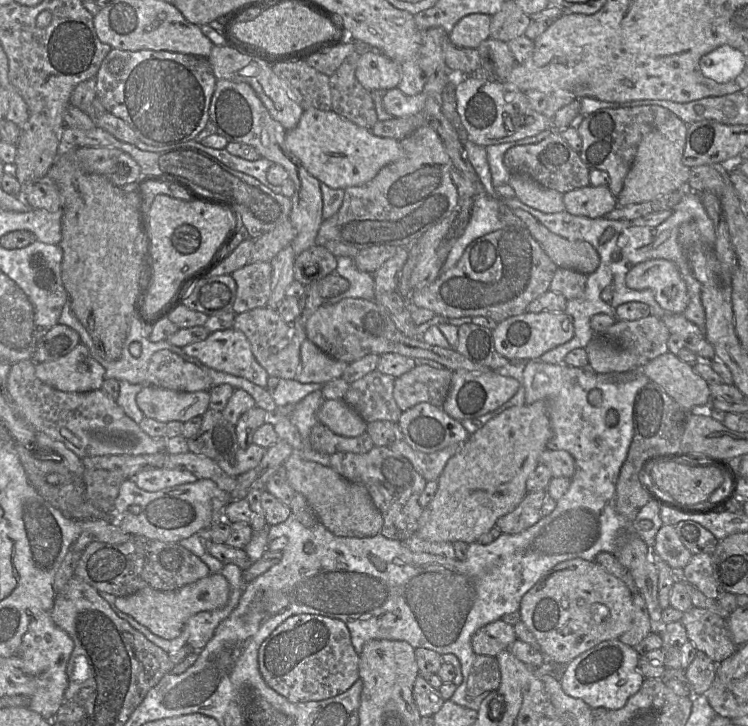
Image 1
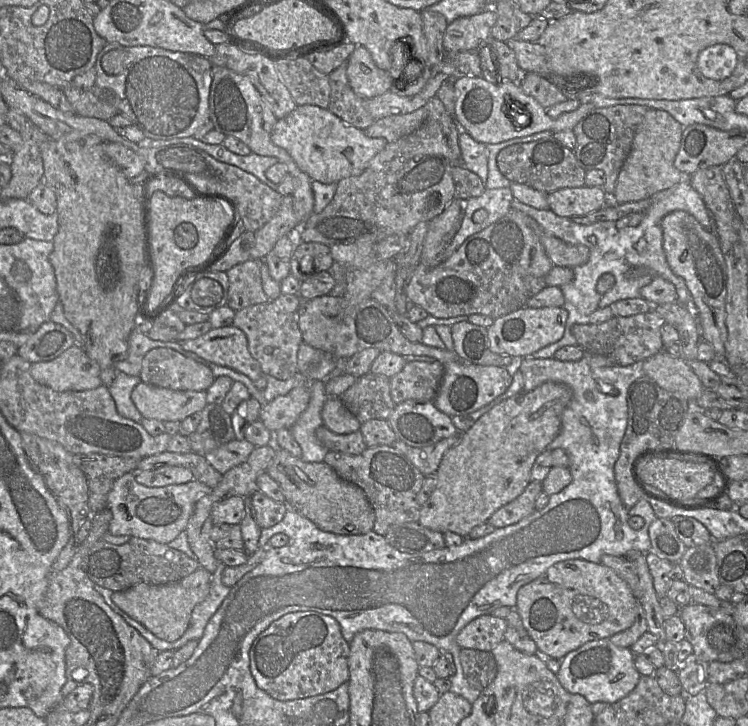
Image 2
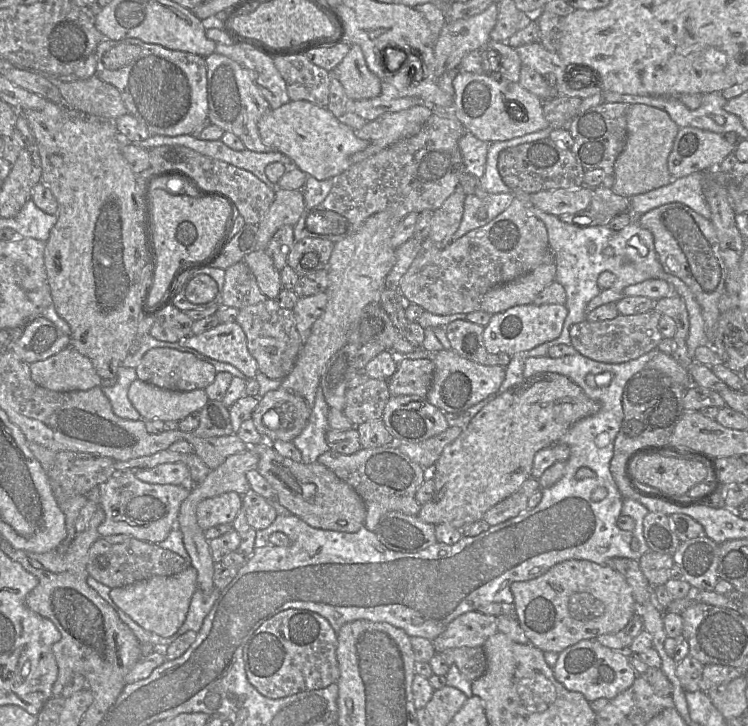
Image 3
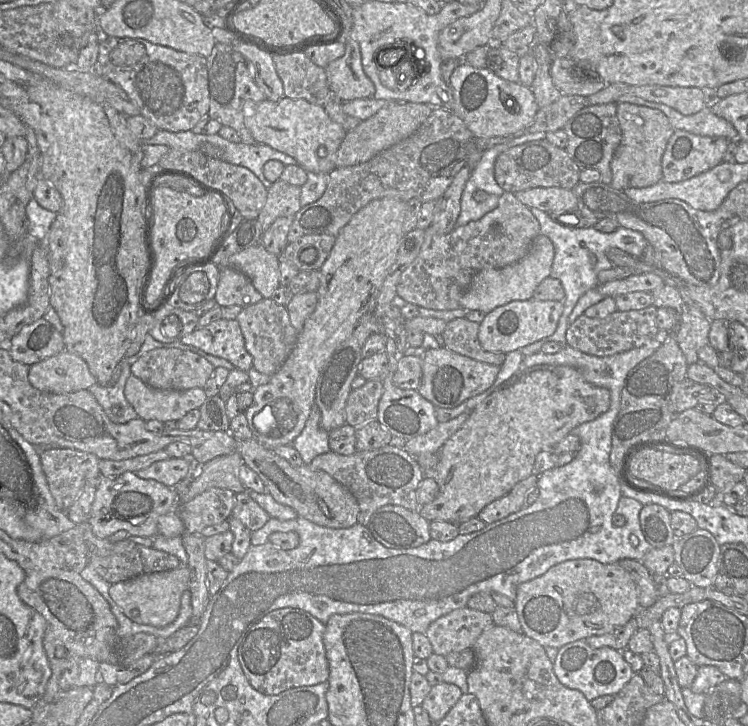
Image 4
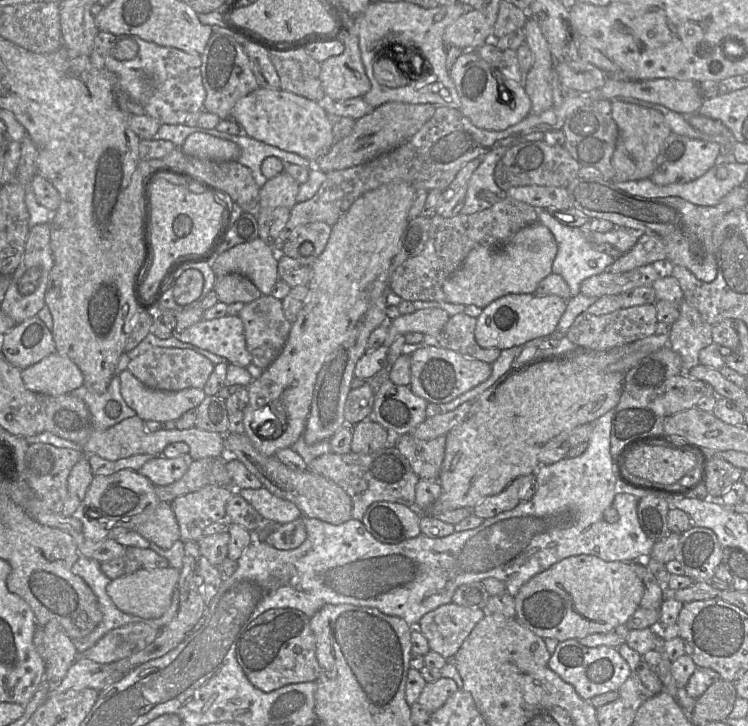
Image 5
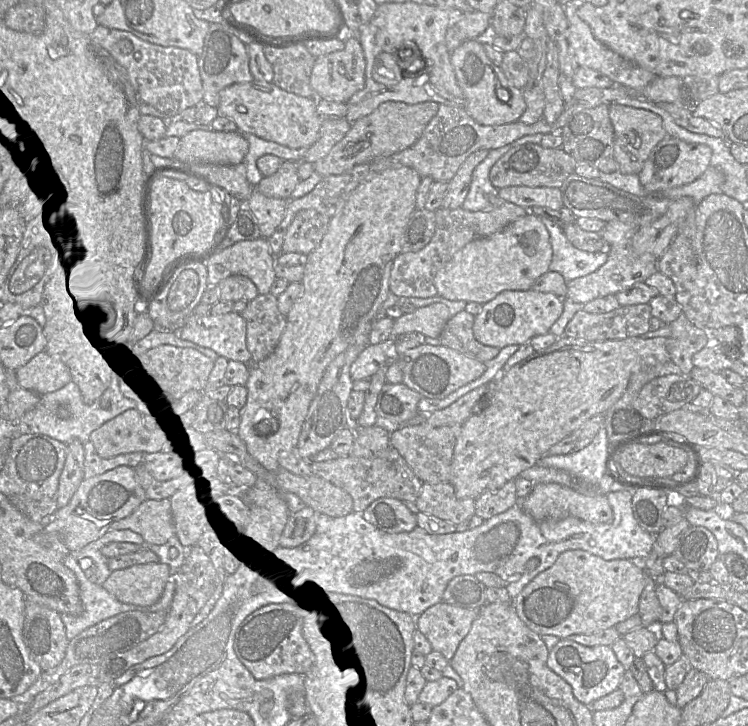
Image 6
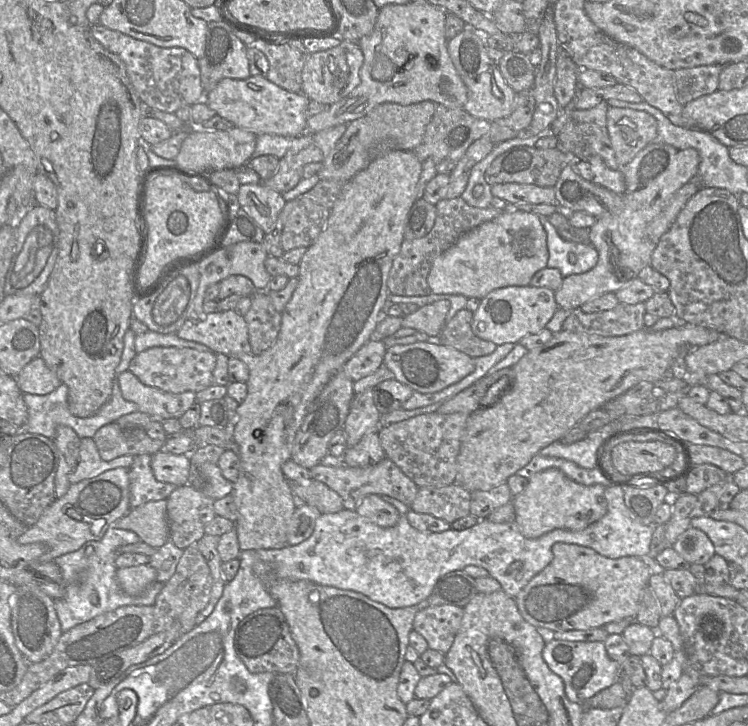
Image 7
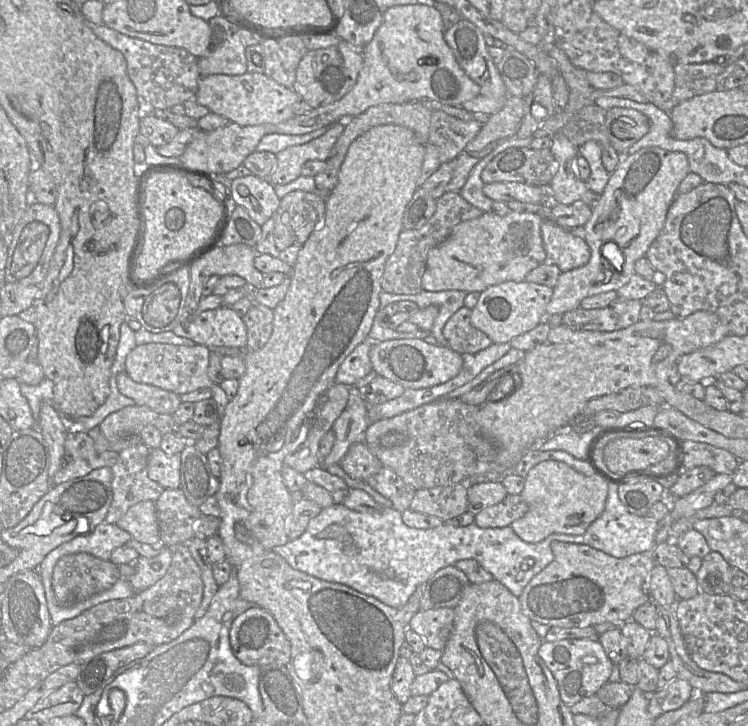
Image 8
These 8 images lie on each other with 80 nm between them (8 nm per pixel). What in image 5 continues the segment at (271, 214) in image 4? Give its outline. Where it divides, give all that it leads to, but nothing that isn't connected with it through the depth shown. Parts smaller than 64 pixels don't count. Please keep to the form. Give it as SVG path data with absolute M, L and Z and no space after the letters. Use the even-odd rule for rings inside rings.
M286 171L268 179L259 191L262 210L285 207L291 210L297 202L300 184Z

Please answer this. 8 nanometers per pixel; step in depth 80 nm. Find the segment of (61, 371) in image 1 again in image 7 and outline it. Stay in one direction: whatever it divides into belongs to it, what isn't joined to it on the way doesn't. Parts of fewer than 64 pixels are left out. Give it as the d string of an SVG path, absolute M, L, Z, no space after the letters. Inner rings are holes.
M40 356L31 360L15 379L24 394L46 395L62 384Z

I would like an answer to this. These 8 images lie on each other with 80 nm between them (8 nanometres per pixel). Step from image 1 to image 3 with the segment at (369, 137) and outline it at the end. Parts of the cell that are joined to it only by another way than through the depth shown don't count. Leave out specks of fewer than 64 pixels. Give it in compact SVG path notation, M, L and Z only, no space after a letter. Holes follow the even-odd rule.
M290 100L277 109L269 109L259 120L258 131L266 146L286 155L297 168L317 180L332 179L346 171L352 165L352 155L363 151L370 144L369 141L358 138L351 127L341 123L327 108L304 100Z

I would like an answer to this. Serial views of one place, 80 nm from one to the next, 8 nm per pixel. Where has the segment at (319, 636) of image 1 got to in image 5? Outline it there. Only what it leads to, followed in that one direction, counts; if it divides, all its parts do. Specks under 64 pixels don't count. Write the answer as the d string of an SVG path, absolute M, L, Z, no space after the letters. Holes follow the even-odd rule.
M291 608L269 609L256 617L239 637L236 659L248 680L263 692L288 684L315 682L321 674L310 618Z

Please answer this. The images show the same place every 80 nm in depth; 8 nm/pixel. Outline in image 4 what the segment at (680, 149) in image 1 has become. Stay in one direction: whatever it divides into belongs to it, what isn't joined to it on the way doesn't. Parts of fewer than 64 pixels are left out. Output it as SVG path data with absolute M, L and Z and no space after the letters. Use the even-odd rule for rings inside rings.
M626 102L617 103L616 113L622 139L611 161L612 187L624 191L662 181L662 156L675 131L666 115L658 109Z

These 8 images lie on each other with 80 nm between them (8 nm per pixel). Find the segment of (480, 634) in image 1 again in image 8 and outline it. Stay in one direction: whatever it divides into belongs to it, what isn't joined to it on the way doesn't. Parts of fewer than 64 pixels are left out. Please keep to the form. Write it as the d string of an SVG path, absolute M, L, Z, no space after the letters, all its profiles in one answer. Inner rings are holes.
M454 608L419 610L410 620L411 630L420 635L426 647L443 651L454 624Z

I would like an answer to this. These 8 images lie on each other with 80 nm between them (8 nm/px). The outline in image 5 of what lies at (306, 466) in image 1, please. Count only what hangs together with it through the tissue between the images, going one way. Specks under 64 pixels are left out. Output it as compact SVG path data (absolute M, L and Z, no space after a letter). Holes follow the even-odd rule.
M226 433L223 439L227 457L235 458L245 465L273 495L290 501L301 511L302 516L315 518L329 524L339 525L352 518L352 500L337 484L309 470L294 471L276 456L261 454L245 434Z

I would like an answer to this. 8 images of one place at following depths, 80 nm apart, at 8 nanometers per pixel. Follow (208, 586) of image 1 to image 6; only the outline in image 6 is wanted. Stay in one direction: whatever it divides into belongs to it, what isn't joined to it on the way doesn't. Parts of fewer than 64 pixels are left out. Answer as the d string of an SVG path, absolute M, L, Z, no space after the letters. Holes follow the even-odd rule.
M158 562L113 571L104 587L120 602L151 606L160 599L171 578L170 568Z

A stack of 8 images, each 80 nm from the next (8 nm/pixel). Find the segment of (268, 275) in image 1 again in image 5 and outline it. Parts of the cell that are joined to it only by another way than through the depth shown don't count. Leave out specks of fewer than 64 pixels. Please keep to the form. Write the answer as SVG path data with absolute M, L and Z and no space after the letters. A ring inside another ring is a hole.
M238 273L217 277L214 290L218 301L226 305L235 302L248 304L262 296L262 293L251 280Z

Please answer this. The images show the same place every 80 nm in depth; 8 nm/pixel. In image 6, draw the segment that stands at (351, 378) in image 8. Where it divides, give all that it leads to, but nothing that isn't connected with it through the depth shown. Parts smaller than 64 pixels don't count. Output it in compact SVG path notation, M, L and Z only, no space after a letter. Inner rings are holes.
M394 340L368 344L350 366L353 381L370 379L383 366L393 351Z

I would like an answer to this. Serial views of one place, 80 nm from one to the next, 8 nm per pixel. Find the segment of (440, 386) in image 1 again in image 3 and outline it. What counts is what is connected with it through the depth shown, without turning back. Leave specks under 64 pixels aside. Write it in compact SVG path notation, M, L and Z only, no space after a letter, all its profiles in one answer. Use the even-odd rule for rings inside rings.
M400 359L398 368L388 380L391 396L426 397L432 386L435 365L430 359Z

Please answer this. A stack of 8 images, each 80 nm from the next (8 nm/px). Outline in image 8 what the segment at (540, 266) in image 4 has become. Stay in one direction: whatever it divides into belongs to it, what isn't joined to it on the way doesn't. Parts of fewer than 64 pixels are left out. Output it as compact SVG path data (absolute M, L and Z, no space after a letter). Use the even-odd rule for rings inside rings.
M510 211L505 216L484 212L478 218L458 224L444 242L429 251L421 280L423 290L481 293L503 282L525 281L527 274L546 259L542 223L538 213Z

